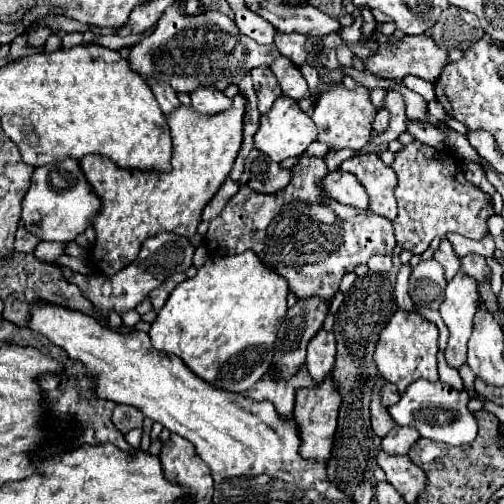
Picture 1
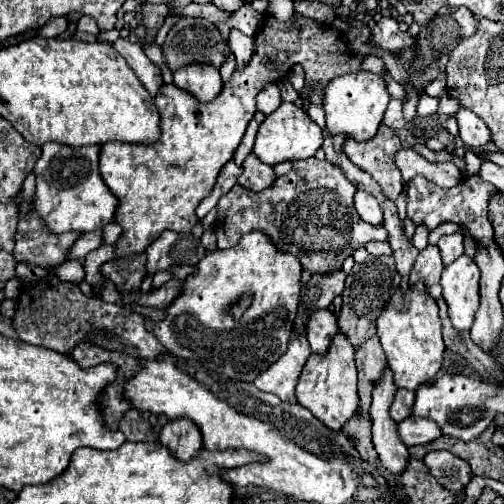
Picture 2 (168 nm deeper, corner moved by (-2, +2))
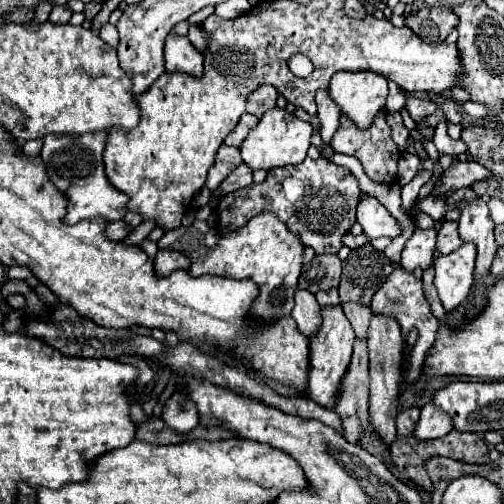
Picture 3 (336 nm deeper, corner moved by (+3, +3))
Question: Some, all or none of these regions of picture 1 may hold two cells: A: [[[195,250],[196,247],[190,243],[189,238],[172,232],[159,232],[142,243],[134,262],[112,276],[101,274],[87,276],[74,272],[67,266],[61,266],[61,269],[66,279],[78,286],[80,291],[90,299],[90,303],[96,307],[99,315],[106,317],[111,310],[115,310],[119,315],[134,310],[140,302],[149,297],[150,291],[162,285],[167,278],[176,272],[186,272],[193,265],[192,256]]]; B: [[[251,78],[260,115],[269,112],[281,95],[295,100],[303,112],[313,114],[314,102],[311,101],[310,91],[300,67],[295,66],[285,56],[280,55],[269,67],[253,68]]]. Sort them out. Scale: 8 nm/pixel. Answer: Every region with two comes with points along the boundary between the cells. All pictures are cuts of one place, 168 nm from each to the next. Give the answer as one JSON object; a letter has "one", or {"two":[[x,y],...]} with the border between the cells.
{"A":"one","B":{"two":[[269,66],[269,69],[279,83],[282,94]]}}

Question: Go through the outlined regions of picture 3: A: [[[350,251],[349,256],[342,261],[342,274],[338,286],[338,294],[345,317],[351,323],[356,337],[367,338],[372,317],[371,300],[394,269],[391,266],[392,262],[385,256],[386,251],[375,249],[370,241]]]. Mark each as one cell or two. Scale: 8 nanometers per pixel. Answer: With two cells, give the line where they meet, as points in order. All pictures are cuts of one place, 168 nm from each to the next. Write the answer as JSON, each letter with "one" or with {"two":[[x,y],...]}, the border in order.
{"A":{"two":[[342,304],[345,301],[356,301],[369,306]]}}

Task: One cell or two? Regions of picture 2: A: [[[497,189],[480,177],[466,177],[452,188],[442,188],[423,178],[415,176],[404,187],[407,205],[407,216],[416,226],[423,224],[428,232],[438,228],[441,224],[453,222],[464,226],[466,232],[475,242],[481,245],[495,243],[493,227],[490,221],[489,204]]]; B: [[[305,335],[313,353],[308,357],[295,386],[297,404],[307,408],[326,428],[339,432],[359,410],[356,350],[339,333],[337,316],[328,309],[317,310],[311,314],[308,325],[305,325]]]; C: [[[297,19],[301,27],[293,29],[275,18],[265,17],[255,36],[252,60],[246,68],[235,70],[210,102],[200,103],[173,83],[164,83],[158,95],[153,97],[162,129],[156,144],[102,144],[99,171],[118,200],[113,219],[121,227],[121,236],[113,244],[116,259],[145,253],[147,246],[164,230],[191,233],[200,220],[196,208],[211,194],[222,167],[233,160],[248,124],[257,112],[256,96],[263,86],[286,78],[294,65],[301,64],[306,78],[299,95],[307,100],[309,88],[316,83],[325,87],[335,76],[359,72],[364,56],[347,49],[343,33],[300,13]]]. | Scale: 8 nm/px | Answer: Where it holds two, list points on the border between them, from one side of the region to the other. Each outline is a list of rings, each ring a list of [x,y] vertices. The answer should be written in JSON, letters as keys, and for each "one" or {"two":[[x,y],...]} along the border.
{"A":"one","B":{"two":[[338,333],[331,340],[326,352],[322,354],[313,353]]},"C":"one"}

